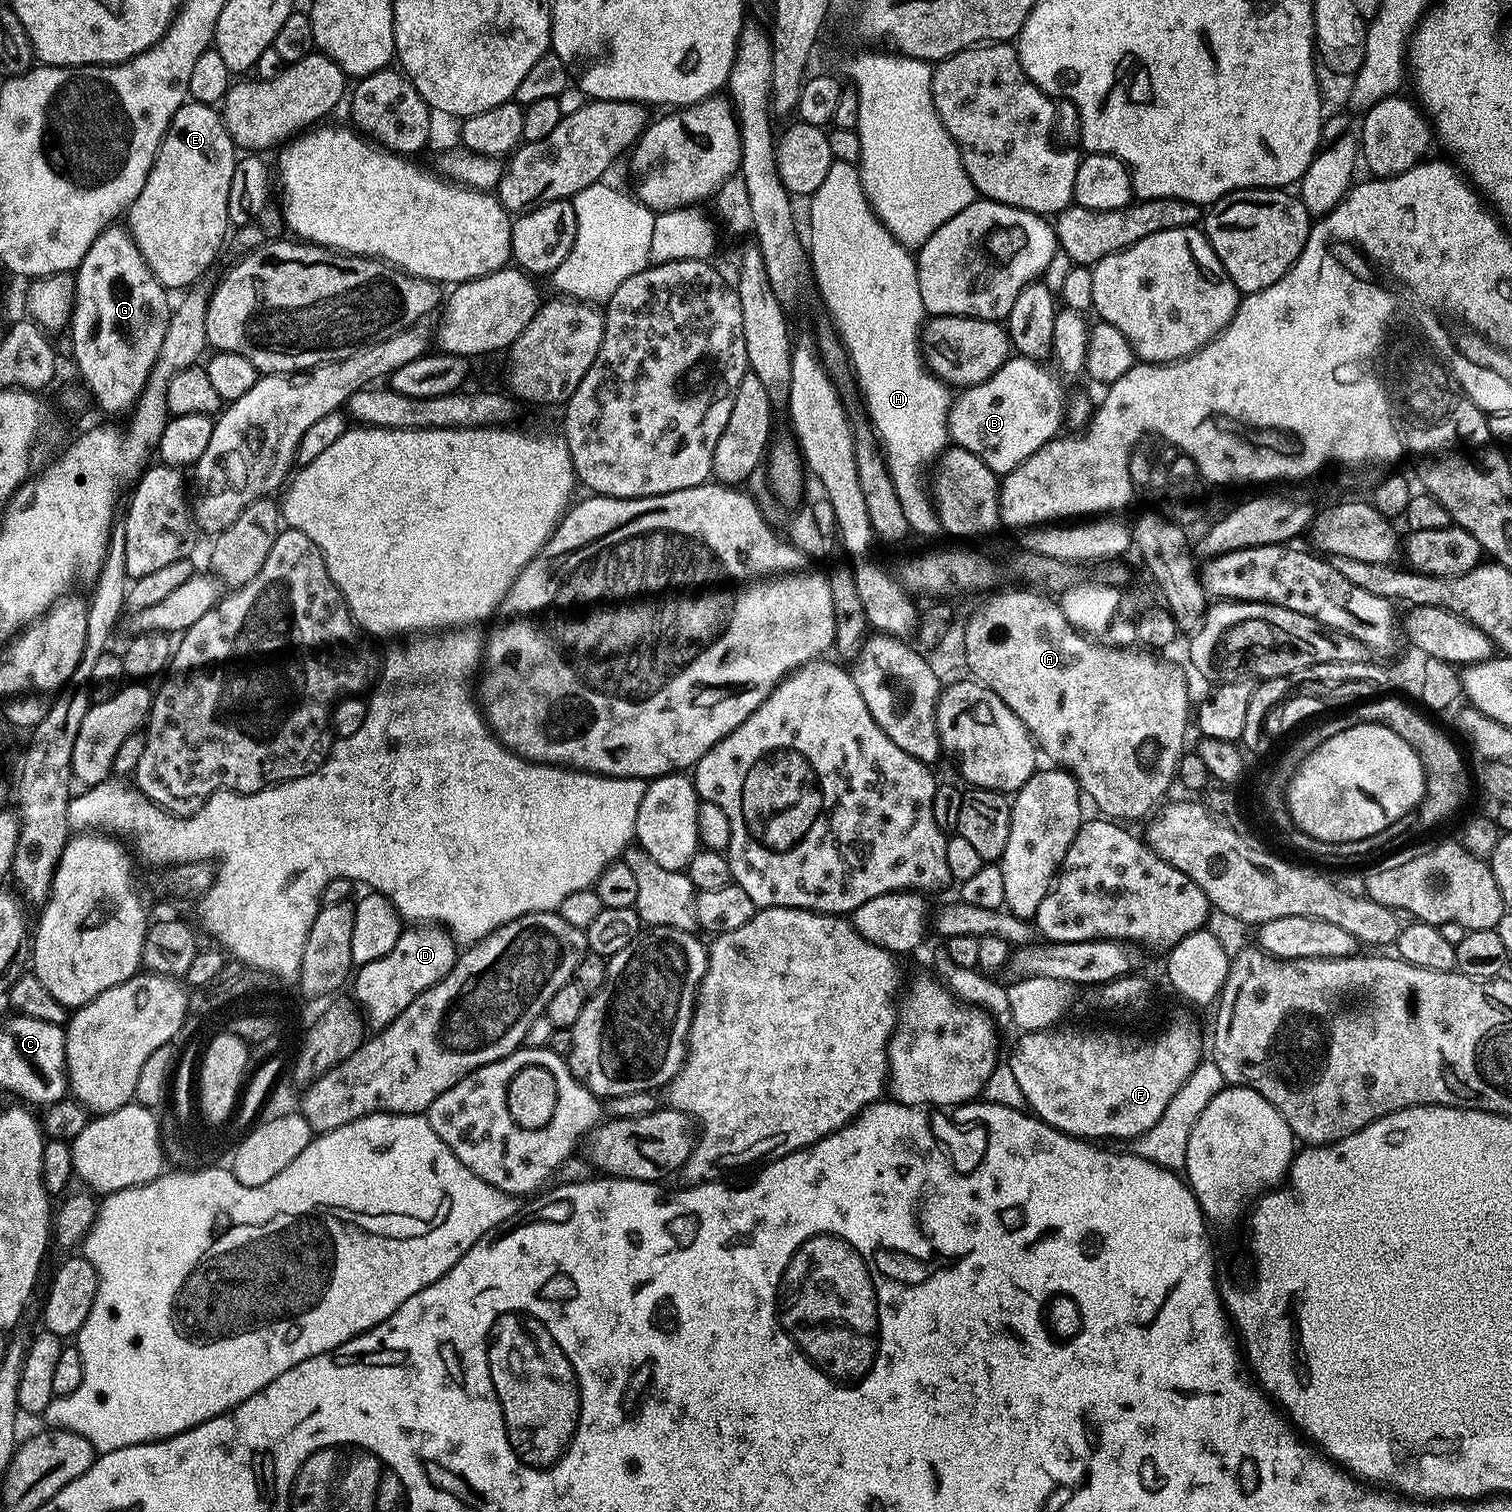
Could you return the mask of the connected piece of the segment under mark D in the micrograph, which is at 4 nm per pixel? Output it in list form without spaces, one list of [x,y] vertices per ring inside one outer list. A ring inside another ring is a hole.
[[[408,926],[401,931],[390,954],[359,965],[355,973],[356,996],[368,1010],[373,1029],[387,1026],[406,1010],[406,1006],[410,1006],[410,1002],[414,1002],[414,998],[418,998],[418,994],[438,983],[456,965],[457,955],[458,944],[451,931],[440,926]]]

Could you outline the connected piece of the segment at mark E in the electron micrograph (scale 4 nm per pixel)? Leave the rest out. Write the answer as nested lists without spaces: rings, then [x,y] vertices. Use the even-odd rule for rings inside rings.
[[[185,102],[182,107],[174,114],[174,118],[168,127],[168,133],[164,135],[164,139],[160,142],[160,148],[156,151],[156,160],[152,163],[152,169],[148,171],[146,182],[142,186],[142,190],[138,194],[138,198],[132,203],[132,207],[127,209],[128,228],[132,231],[130,236],[131,243],[135,244],[140,259],[143,260],[145,266],[155,277],[158,283],[164,285],[165,289],[180,288],[187,289],[189,286],[195,285],[200,274],[211,264],[212,259],[216,256],[216,251],[220,248],[220,243],[224,240],[228,228],[230,232],[230,221],[228,218],[228,201],[233,199],[234,193],[230,190],[230,178],[234,178],[234,166],[238,159],[238,149],[232,143],[228,132],[224,129],[224,123],[219,111],[211,104],[198,104],[195,102]]]

